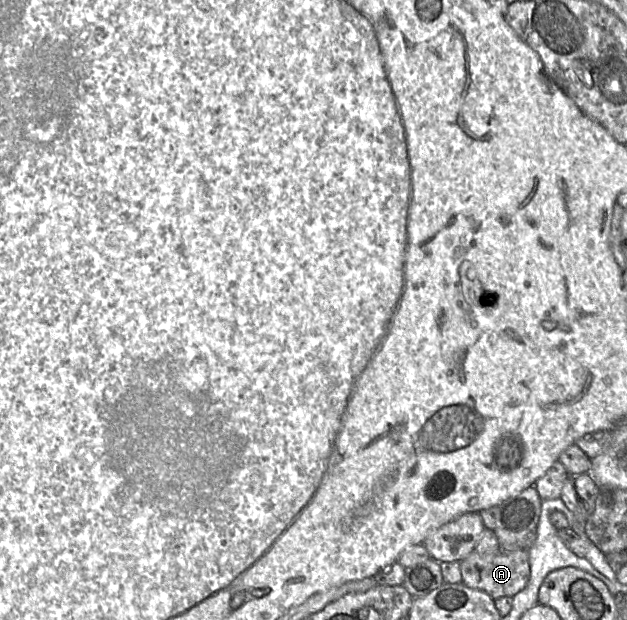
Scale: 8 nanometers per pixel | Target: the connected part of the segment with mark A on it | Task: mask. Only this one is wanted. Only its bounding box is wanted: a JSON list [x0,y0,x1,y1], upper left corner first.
[460,550,530,600]

